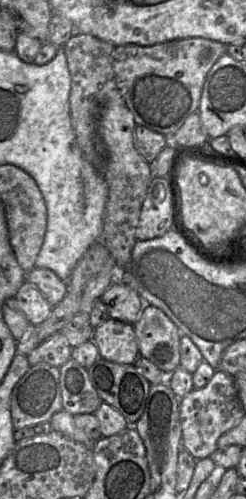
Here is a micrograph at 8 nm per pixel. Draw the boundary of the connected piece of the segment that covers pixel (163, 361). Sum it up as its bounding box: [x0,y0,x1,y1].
[133,307,180,374]

